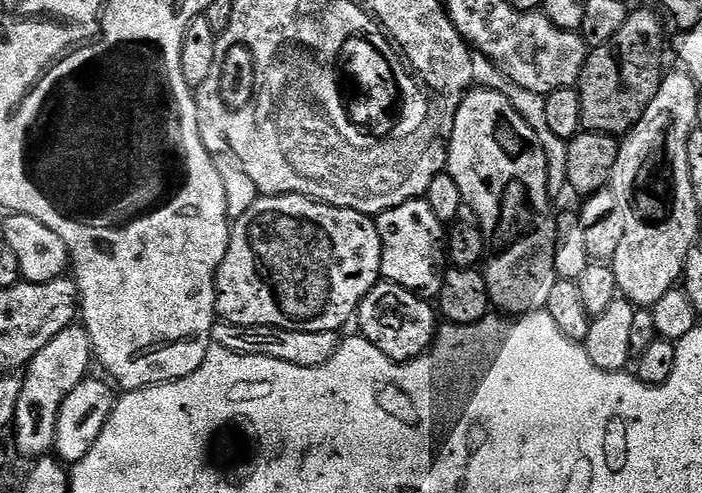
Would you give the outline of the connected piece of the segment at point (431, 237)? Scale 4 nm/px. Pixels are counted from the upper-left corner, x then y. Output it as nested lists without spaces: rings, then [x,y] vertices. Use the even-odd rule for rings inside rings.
[[[427,199],[411,200],[375,217],[382,238],[381,277],[417,294],[440,291],[440,277],[446,264],[446,228],[430,210]]]

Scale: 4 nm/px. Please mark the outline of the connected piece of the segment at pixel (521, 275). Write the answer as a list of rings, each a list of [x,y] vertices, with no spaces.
[[[477,87],[475,90],[469,91],[468,95],[464,97],[464,101],[458,106],[458,114],[454,118],[454,130],[448,140],[448,167],[446,171],[448,175],[454,178],[454,182],[458,182],[458,190],[462,190],[464,202],[469,203],[474,208],[479,220],[478,227],[486,237],[488,253],[483,261],[482,271],[491,307],[504,314],[523,314],[543,309],[546,298],[550,298],[550,290],[558,278],[556,274],[556,221],[554,211],[552,212],[552,205],[554,204],[549,197],[546,154],[542,150],[534,130],[530,130],[530,126],[526,126],[522,114],[518,114],[518,110],[514,110],[514,106],[510,106],[510,102],[502,94],[498,94],[489,88]]]

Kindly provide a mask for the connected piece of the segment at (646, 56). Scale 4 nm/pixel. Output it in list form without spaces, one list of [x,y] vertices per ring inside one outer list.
[[[634,8],[618,33],[589,53],[578,85],[582,104],[581,127],[585,131],[615,136],[630,131],[652,102],[663,79],[663,42],[661,16],[650,8]]]

